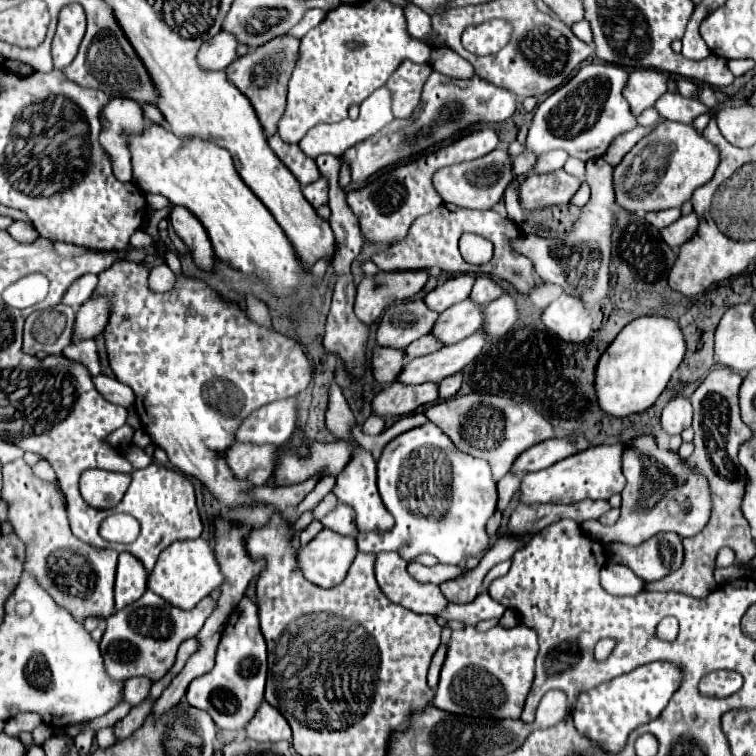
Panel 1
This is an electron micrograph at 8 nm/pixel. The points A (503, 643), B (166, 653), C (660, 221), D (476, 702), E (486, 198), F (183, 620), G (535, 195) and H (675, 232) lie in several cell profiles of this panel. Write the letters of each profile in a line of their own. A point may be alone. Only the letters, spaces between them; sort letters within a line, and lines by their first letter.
A D
B F
C
E
G
H

